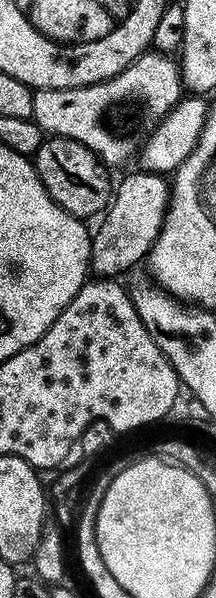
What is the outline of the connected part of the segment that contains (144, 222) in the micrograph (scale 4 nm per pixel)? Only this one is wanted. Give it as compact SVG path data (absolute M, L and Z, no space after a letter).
M135 170L136 172L126 175L122 182L117 183L111 204L109 204L103 218L101 226L93 233L91 269L102 278L112 278L121 275L124 268L134 265L138 260L143 261L149 249L152 248L161 226L164 223L164 215L167 212L170 186L167 179L159 173Z

